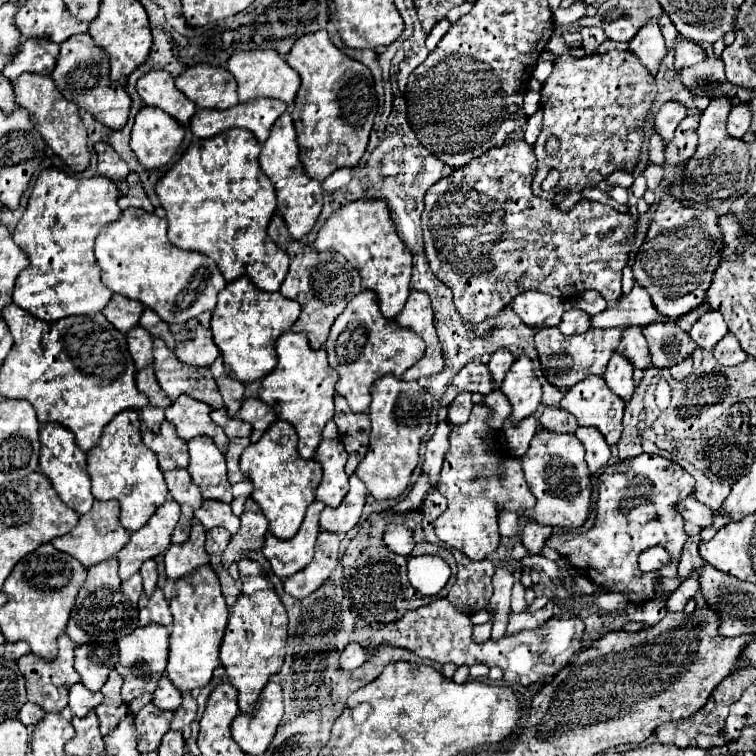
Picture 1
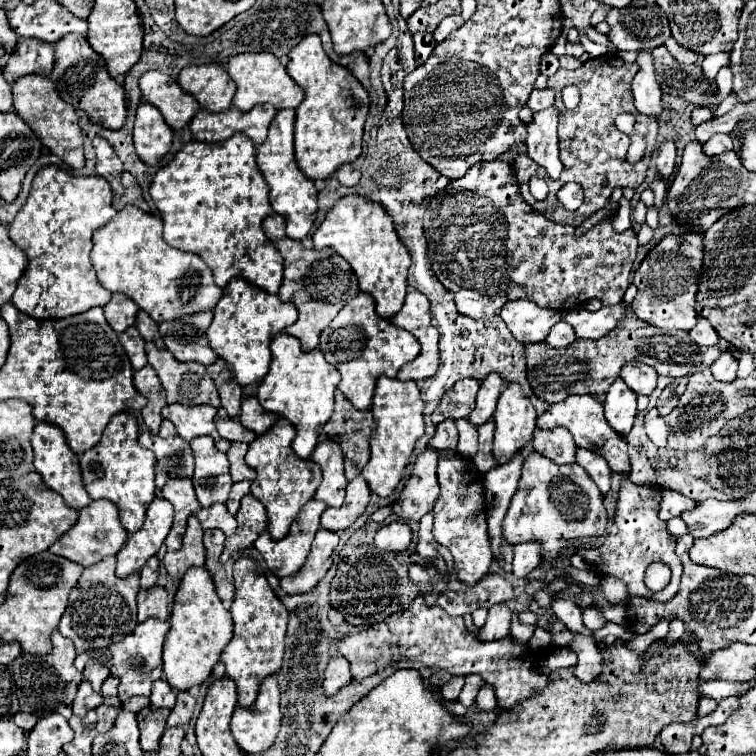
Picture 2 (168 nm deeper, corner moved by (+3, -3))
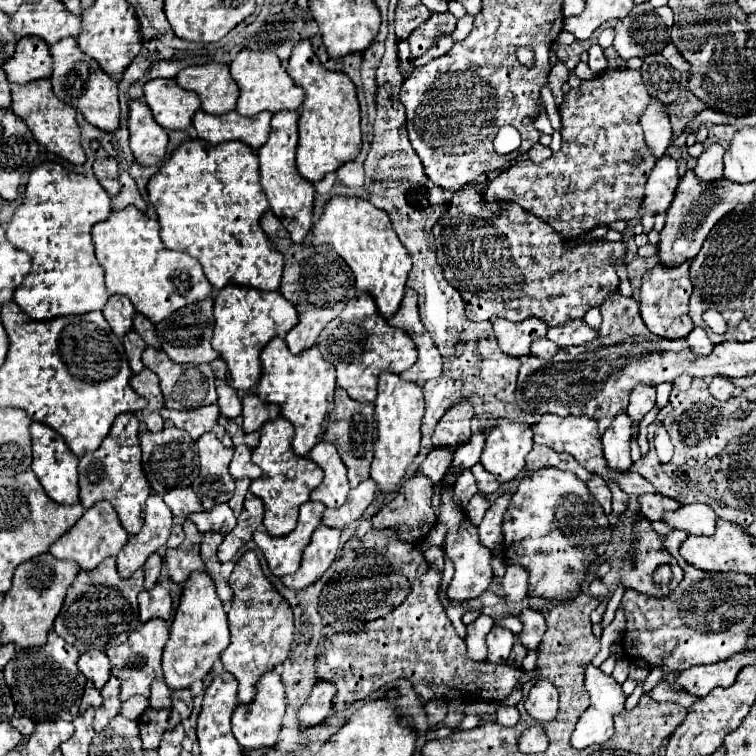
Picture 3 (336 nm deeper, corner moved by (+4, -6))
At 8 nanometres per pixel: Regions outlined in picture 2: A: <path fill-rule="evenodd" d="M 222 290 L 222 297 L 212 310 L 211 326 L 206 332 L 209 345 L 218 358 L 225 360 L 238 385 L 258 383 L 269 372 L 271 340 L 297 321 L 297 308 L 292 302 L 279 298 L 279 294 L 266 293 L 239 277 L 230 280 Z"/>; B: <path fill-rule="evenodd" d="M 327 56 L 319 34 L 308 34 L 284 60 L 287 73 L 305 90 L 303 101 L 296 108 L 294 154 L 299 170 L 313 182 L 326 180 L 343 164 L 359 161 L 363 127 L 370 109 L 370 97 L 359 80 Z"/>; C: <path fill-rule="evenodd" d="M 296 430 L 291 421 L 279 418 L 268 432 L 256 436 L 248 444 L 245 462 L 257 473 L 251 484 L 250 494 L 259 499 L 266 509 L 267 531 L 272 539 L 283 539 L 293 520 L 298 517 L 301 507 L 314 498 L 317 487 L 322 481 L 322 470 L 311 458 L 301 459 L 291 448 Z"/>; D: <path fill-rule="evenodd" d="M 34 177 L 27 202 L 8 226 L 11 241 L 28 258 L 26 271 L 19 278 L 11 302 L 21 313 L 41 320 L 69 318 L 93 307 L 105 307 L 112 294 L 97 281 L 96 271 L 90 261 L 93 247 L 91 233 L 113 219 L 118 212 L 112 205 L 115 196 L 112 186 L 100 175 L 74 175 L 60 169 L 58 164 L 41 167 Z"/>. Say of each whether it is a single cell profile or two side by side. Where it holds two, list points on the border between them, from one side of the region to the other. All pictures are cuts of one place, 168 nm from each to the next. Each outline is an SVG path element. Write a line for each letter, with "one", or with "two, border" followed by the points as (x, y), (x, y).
A: one
B: one
C: one
D: one

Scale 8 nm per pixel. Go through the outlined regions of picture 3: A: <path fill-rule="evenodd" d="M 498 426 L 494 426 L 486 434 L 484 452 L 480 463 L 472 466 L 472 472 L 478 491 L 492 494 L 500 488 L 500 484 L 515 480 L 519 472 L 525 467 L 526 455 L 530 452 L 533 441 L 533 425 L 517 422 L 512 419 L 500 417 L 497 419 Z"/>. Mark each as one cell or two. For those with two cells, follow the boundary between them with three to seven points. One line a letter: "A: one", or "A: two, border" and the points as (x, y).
A: two, border (480, 463), (493, 475), (499, 484)

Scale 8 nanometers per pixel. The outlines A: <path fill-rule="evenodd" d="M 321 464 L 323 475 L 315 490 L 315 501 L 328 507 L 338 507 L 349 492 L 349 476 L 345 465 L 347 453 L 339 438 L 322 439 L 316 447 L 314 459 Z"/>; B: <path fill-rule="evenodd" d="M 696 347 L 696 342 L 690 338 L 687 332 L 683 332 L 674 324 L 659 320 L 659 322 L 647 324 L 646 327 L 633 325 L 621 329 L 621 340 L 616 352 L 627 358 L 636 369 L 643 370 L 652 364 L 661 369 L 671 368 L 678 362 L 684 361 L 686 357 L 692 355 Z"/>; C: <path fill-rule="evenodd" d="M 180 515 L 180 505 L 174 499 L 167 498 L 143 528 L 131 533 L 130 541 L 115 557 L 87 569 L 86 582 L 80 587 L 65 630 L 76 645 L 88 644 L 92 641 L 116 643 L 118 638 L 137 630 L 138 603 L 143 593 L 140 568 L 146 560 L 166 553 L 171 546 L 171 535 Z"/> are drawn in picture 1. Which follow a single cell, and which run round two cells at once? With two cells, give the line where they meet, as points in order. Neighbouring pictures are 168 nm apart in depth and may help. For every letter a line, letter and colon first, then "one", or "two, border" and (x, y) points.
A: one
B: two, border (643, 327), (642, 332), (652, 363)
C: two, border (115, 556), (118, 562), (118, 575), (122, 579), (126, 579), (136, 572), (138, 573)

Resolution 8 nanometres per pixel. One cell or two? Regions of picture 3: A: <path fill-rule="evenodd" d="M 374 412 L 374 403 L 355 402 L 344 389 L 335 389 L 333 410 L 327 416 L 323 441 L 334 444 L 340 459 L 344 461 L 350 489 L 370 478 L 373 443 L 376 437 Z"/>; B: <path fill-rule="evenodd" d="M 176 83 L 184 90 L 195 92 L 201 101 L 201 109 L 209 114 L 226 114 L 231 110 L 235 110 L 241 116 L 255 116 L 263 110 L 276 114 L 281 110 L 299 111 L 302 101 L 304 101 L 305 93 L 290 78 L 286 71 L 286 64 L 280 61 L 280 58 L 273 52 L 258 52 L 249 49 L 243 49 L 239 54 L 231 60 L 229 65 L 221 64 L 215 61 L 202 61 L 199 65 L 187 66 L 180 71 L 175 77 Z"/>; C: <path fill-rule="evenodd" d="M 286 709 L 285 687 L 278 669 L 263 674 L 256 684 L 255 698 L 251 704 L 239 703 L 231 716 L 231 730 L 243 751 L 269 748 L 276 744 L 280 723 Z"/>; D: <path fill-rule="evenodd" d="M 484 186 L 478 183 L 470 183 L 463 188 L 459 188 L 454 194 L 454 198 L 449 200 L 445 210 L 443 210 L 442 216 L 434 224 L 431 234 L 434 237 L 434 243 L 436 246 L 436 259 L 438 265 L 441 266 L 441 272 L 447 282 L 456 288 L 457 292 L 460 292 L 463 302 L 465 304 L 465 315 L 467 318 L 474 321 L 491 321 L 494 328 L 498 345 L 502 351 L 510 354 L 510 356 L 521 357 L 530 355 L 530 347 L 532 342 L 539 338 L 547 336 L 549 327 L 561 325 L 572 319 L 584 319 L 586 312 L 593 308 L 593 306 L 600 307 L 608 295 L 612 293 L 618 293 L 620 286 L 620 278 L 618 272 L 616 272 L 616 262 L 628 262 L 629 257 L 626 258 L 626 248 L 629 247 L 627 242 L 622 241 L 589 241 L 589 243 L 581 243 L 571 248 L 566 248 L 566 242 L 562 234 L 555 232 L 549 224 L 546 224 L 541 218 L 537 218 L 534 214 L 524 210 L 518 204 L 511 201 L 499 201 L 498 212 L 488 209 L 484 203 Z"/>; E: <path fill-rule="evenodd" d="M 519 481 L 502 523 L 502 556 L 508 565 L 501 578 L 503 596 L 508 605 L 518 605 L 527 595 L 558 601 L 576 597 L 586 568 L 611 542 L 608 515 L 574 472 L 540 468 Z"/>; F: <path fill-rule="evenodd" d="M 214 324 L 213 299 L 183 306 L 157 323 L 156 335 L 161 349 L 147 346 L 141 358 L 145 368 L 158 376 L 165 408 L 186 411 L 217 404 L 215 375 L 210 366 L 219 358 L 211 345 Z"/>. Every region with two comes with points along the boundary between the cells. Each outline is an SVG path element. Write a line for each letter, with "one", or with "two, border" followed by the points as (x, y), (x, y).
A: one
B: two, border (229, 65), (230, 77), (238, 88), (235, 109)
C: one
D: two, border (491, 321), (496, 316), (519, 321), (533, 315), (543, 319), (549, 326)
E: two, border (508, 565), (515, 562), (525, 569), (528, 574), (528, 594)
F: two, border (160, 349), (178, 363), (209, 363)

